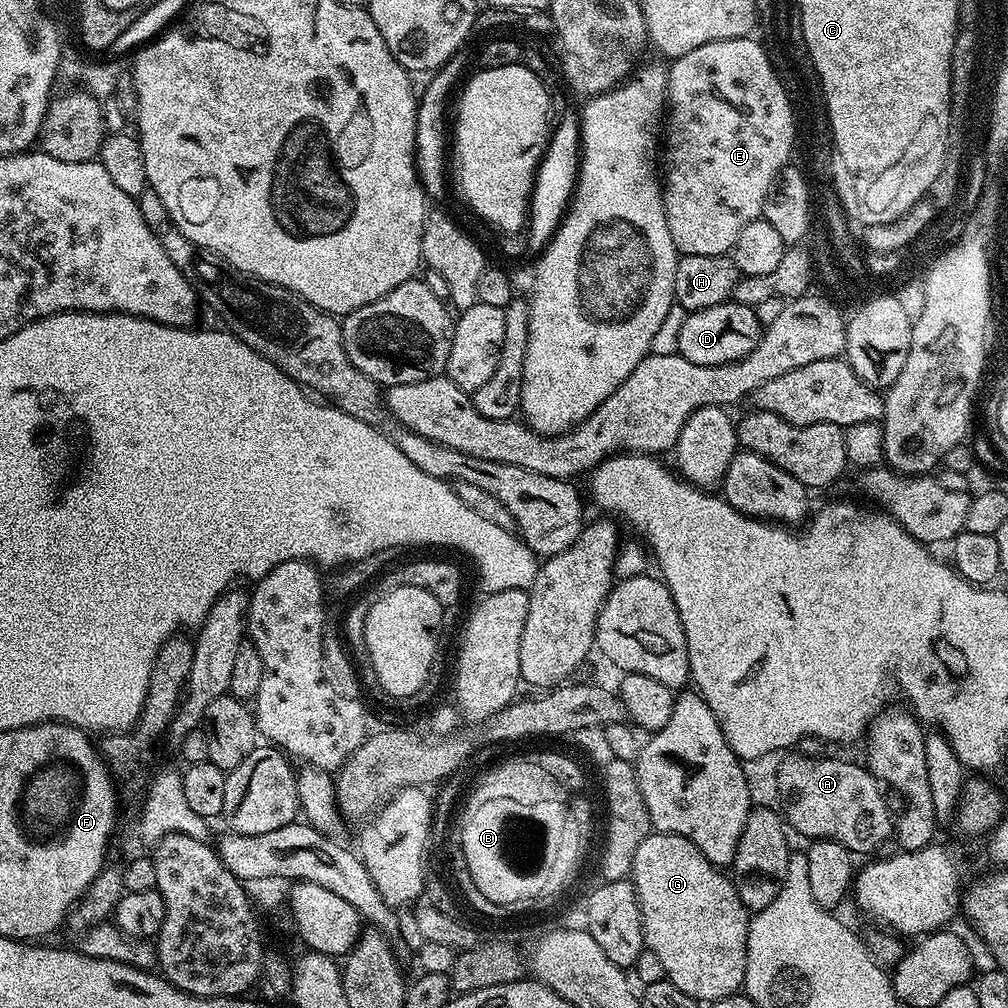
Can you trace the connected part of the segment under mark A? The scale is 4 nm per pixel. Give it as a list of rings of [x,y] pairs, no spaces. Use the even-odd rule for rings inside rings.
[[[788,756],[776,768],[776,788],[784,799],[783,819],[790,825],[793,833],[801,832],[812,840],[838,840],[853,854],[872,852],[879,844],[887,842],[888,835],[893,835],[894,816],[892,818],[888,813],[888,804],[884,801],[885,789],[863,763],[860,765],[851,764],[848,760],[815,760],[812,756]]]

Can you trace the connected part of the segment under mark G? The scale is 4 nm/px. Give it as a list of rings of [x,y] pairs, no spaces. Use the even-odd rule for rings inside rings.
[[[653,831],[638,846],[638,854],[634,854],[634,862],[632,863],[632,875],[630,879],[636,886],[636,897],[640,900],[640,913],[644,916],[644,943],[647,951],[658,954],[658,959],[662,961],[662,970],[669,982],[674,986],[678,986],[678,990],[690,994],[690,998],[701,1002],[711,1002],[721,1000],[727,996],[737,995],[744,983],[744,971],[746,970],[747,934],[750,913],[747,906],[742,902],[742,898],[738,898],[738,890],[736,889],[735,883],[729,877],[727,880],[720,872],[723,871],[717,865],[711,864],[700,853],[696,844],[691,844],[685,836],[681,836],[675,832]]]

